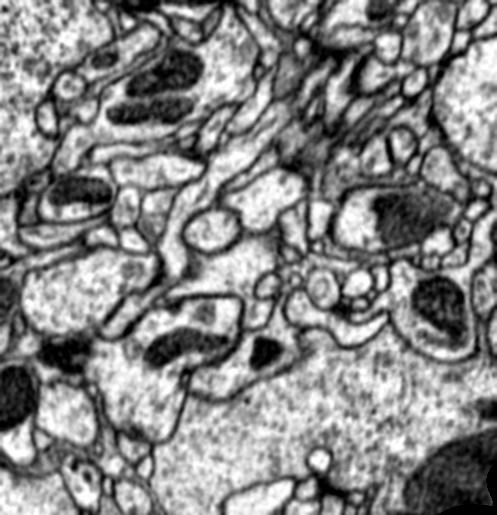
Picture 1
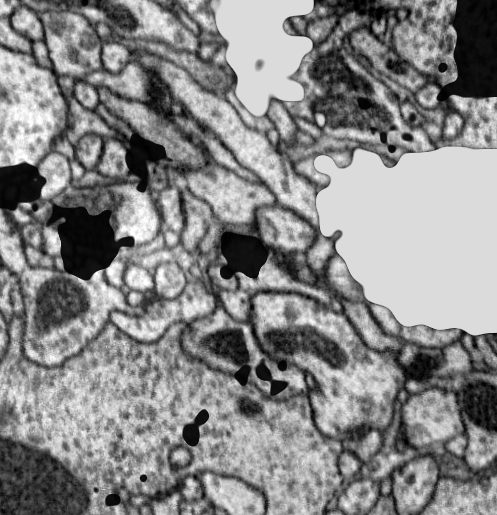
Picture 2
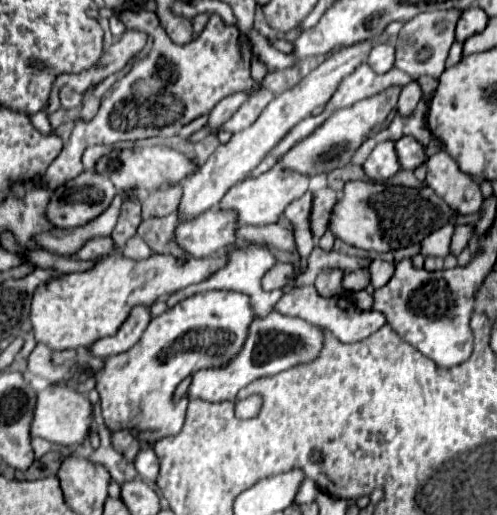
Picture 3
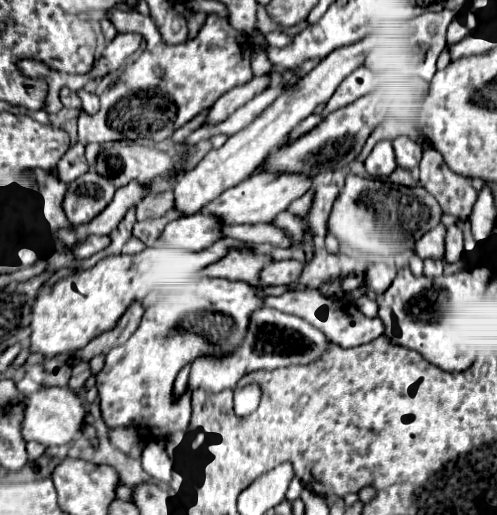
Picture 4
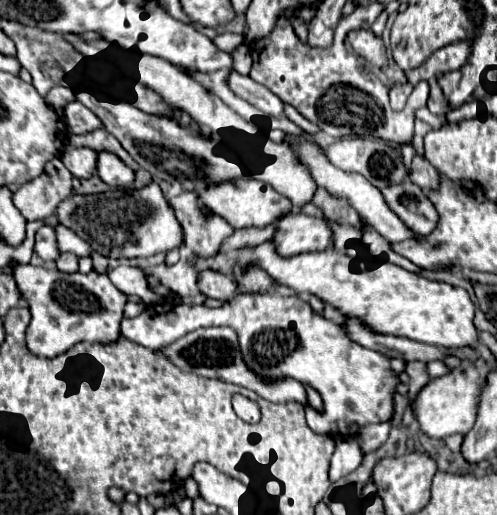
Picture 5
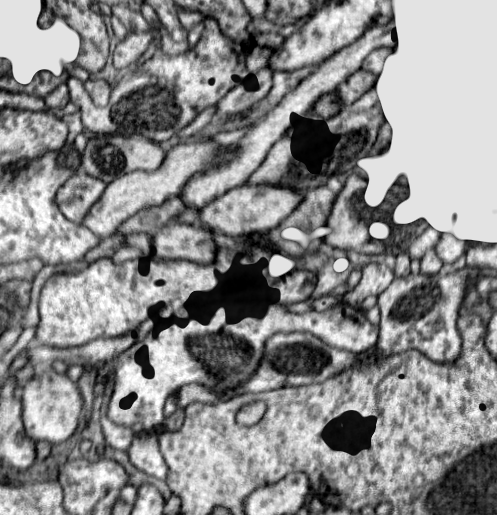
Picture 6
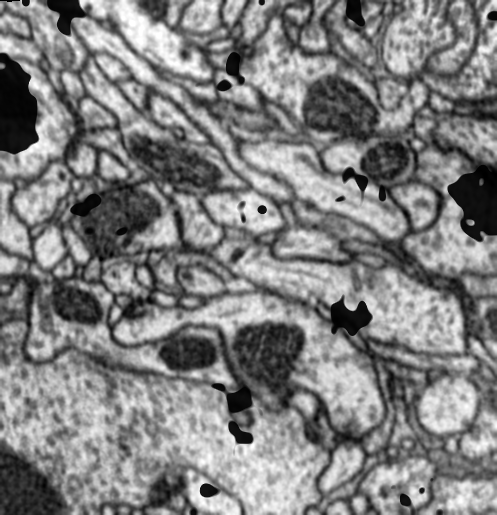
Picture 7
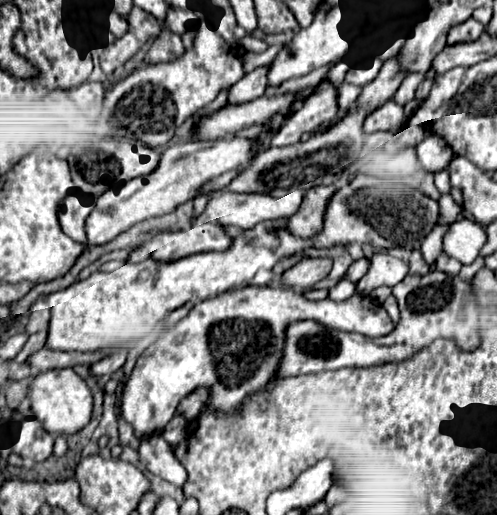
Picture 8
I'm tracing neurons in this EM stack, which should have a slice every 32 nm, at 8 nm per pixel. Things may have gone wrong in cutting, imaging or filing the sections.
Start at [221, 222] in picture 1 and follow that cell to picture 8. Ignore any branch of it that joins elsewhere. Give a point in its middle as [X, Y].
[193, 237]

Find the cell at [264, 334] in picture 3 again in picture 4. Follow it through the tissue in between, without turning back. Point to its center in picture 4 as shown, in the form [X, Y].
[276, 339]

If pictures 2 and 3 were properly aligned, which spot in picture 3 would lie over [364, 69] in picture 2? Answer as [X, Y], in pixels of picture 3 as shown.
[132, 69]

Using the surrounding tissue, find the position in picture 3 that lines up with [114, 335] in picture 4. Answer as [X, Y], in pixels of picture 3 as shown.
[117, 343]

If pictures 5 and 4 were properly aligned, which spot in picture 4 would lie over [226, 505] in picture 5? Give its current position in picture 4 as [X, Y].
[267, 506]

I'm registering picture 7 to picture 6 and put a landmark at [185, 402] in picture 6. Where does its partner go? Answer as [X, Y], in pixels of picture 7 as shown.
[305, 408]

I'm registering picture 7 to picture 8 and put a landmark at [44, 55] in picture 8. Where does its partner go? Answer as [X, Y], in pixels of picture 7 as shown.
[425, 47]

